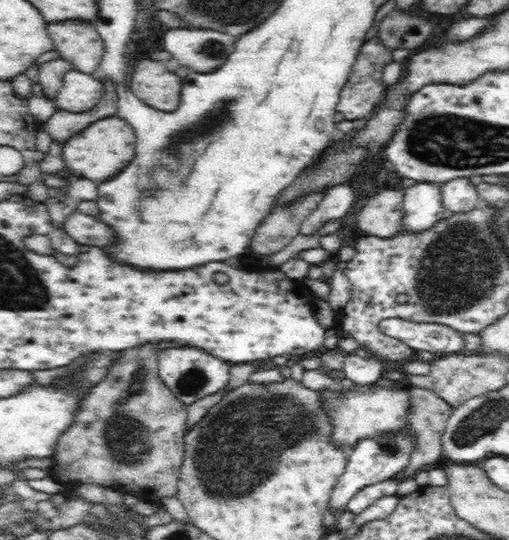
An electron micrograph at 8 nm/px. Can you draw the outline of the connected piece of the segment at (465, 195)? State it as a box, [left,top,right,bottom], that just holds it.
[439,178,479,216]

